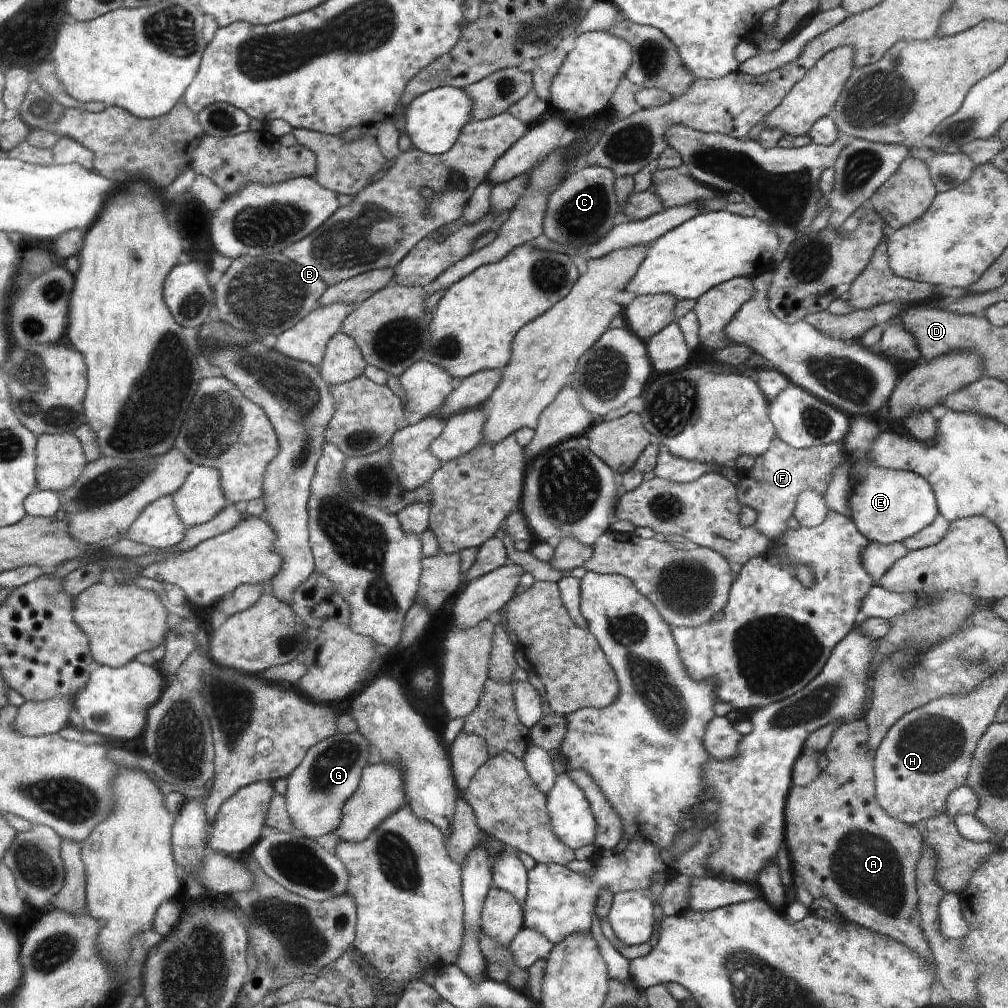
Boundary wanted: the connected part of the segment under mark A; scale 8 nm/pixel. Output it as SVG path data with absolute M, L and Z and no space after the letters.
M865 719L838 724L823 752L829 760L826 768L810 784L792 788L786 812L785 840L791 868L814 899L831 900L846 920L878 935L886 935L911 949L921 960L921 966L931 973L933 988L938 983L942 985L942 981L937 975L937 962L921 924L916 880L918 862L925 850L923 836L912 824L890 816L877 801L875 753L869 747L869 740L870 729Z

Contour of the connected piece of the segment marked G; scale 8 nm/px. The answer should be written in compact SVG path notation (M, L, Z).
M358 730L350 734L336 732L311 748L303 762L287 778L285 805L295 829L307 837L316 838L338 828L343 808L358 790L362 772L370 764L370 752L371 742Z

